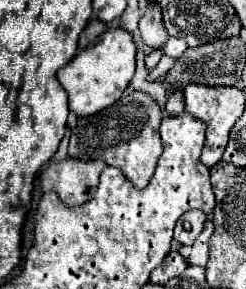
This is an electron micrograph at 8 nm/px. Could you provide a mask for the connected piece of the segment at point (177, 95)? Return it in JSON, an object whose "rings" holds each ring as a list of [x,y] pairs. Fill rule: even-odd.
{"rings":[[[169,89],[167,91],[167,103],[165,103],[167,115],[181,115],[185,113],[185,101],[183,101],[183,91],[181,89]]]}

